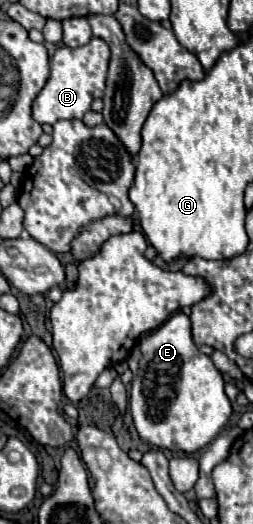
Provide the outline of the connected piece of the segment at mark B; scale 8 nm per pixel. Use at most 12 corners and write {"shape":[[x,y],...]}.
{"shape":[[61,46],[33,100],[39,124],[83,118],[103,96],[109,48]]}

